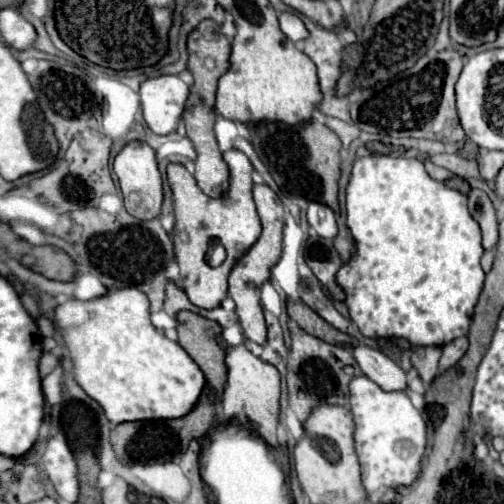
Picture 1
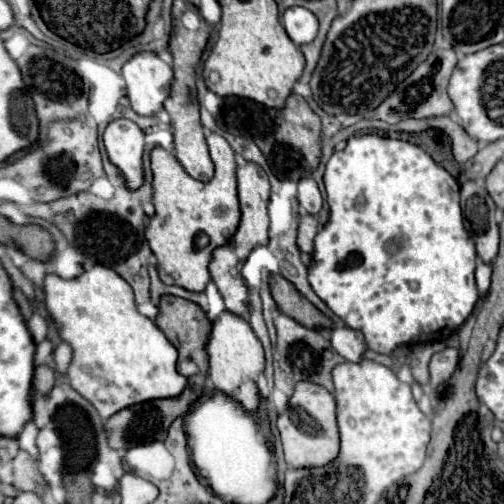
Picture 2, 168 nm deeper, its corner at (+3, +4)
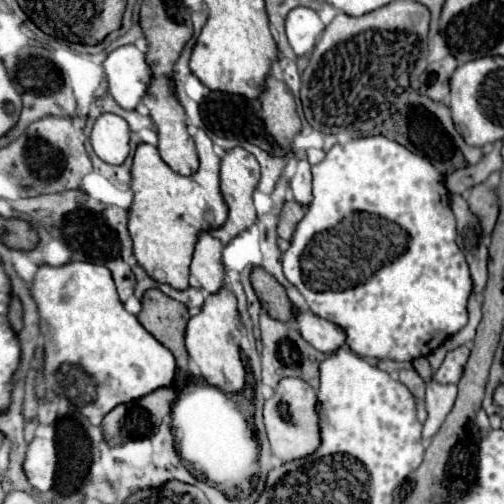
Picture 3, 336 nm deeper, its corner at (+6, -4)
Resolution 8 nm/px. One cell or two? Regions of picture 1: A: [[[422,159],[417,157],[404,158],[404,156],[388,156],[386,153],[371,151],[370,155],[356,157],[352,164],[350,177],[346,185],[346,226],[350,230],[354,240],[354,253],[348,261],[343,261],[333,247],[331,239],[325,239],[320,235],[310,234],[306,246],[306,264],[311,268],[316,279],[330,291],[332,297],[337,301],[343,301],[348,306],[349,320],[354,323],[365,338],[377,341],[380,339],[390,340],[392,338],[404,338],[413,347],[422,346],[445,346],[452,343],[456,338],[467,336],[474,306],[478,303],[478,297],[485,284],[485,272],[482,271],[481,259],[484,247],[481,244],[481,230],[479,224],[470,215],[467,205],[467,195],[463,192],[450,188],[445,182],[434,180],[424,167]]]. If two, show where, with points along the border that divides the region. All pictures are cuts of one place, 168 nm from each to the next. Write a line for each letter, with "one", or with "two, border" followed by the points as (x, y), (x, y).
A: two, border (343, 261), (334, 276), (335, 282), (344, 294), (343, 301)

